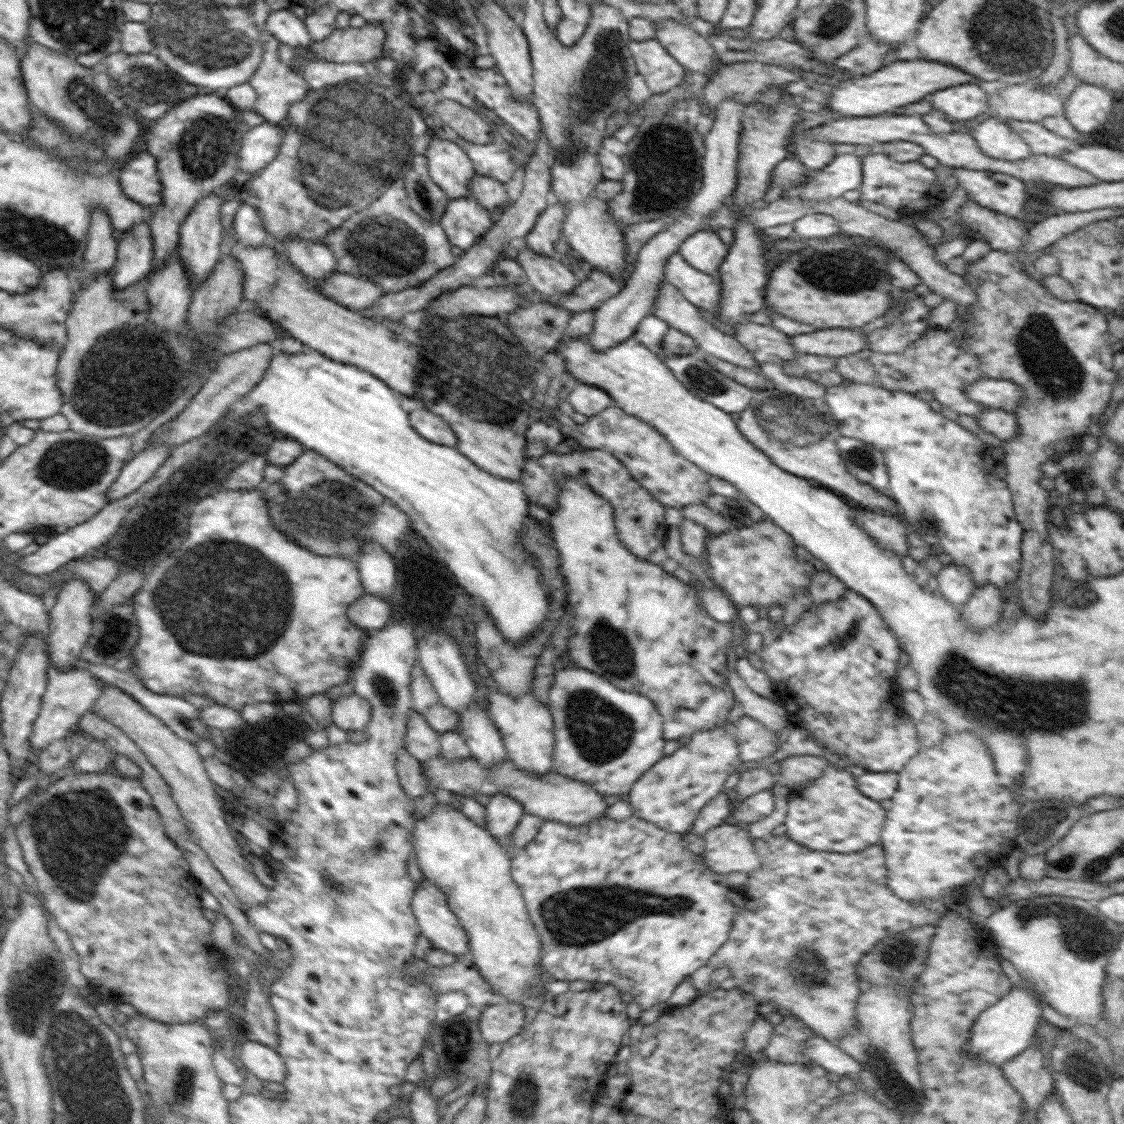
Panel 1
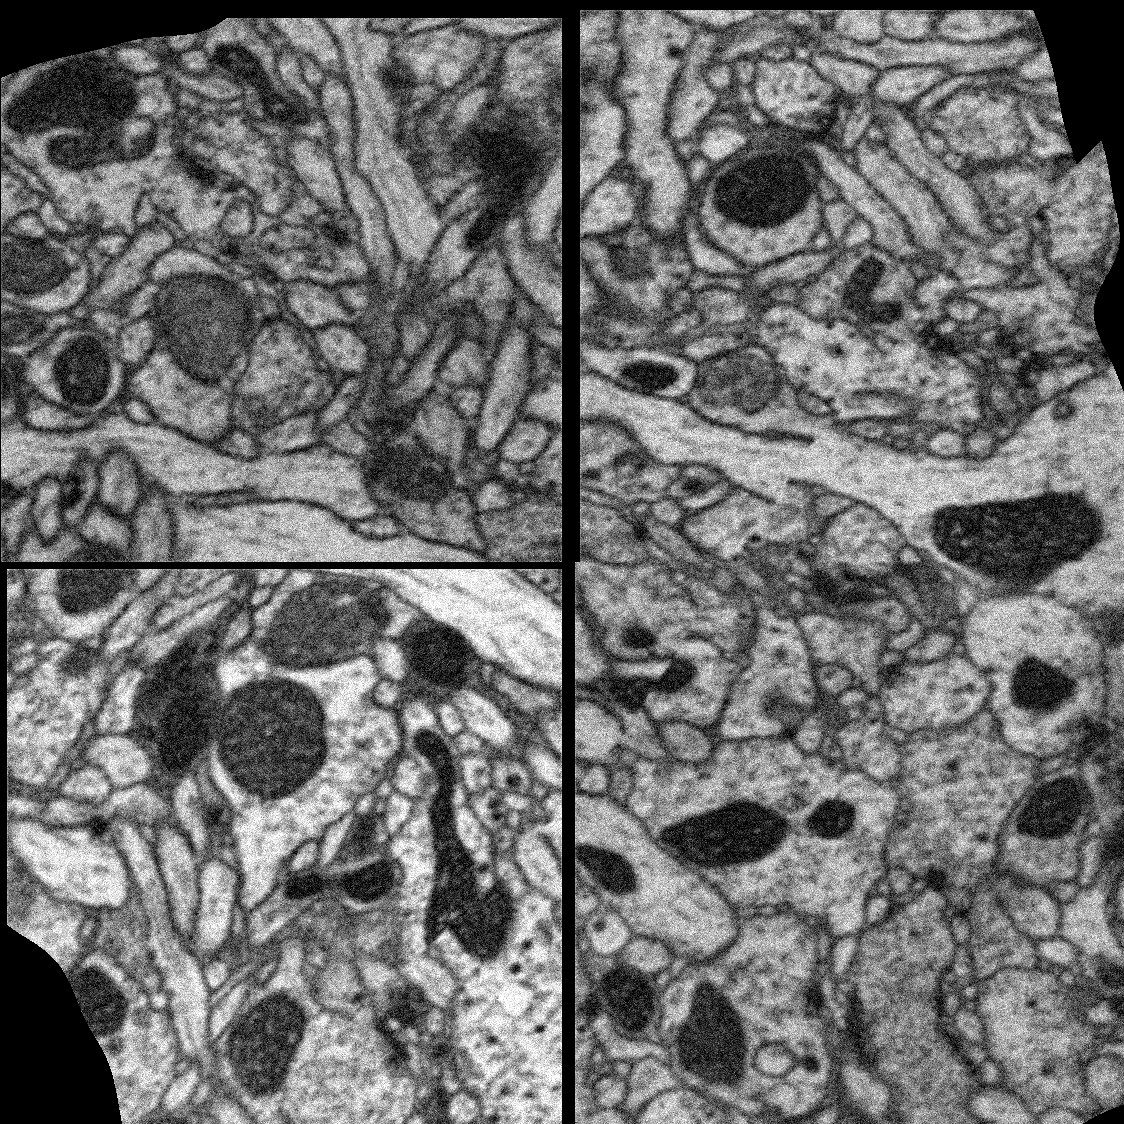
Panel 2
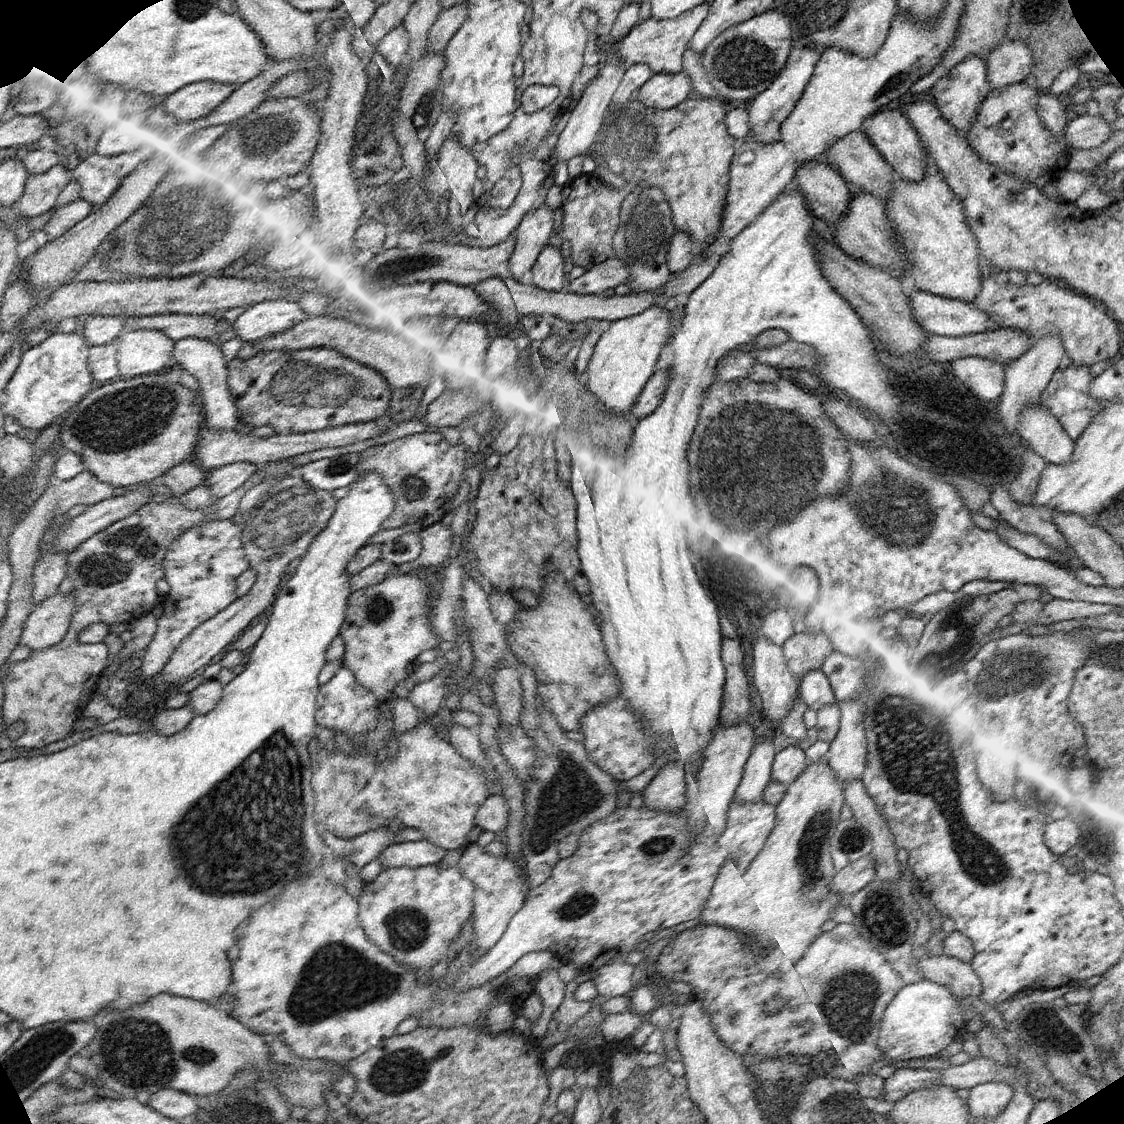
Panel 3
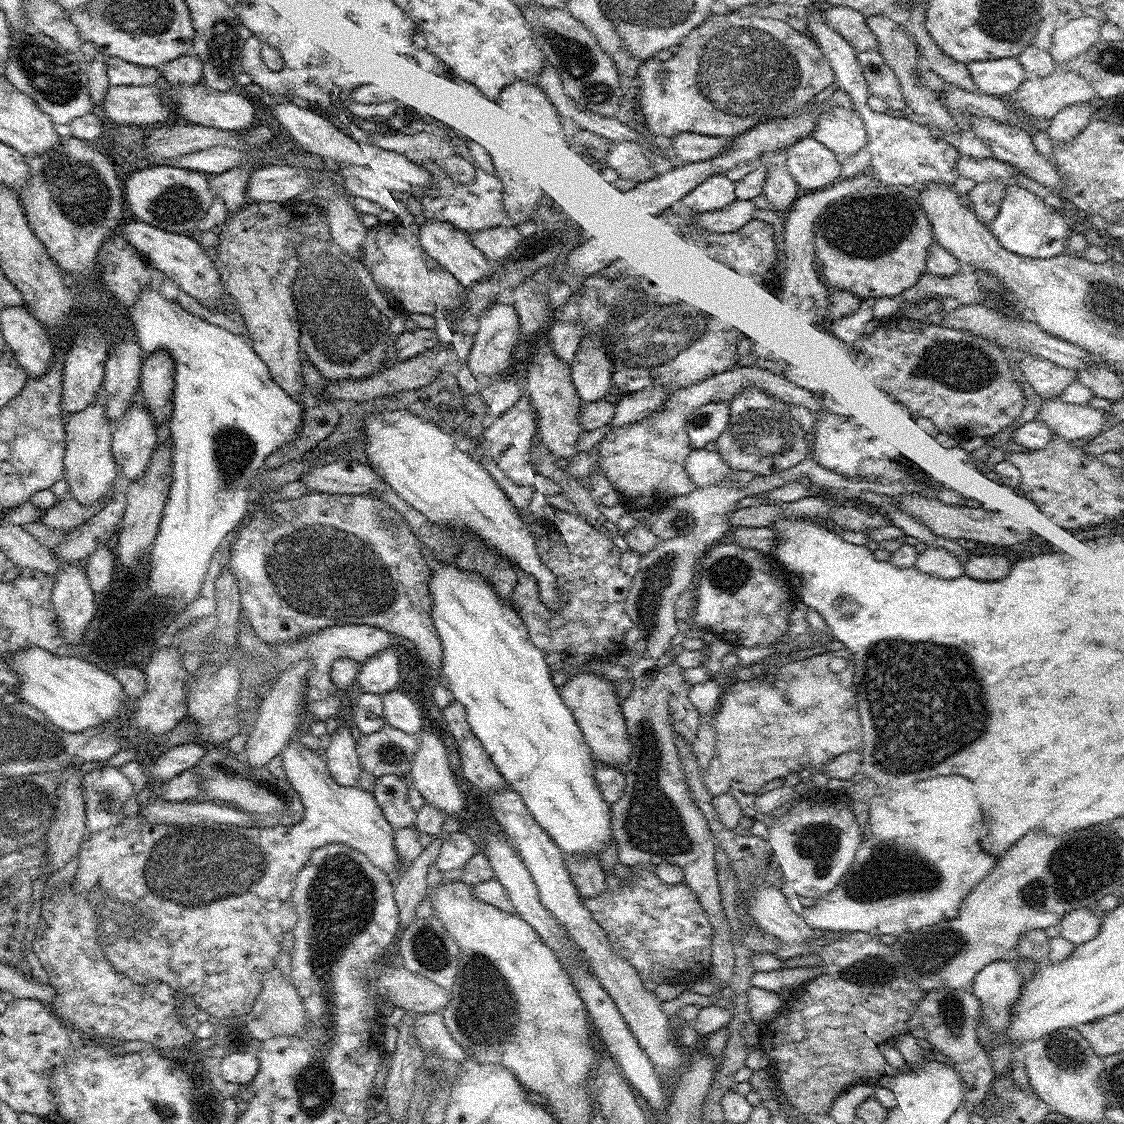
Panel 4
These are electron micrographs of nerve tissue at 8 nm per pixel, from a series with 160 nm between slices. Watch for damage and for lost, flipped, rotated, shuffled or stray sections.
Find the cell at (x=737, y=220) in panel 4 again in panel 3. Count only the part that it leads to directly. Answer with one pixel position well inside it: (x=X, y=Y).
(x=401, y=367)

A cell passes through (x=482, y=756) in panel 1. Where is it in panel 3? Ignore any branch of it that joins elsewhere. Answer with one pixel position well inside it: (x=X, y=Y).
(x=755, y=778)

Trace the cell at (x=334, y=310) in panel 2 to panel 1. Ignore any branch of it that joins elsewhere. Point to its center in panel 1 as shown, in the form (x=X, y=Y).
(x=449, y=167)

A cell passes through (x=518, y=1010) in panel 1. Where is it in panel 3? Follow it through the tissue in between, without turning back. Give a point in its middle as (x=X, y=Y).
(x=848, y=881)

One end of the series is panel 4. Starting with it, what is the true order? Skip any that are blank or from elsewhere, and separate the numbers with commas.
4, 3, 2, 1

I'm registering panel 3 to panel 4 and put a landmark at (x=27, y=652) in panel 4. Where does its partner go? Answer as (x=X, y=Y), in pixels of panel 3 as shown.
(x=1098, y=437)

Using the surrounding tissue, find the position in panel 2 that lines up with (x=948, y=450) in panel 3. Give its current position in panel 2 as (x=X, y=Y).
(x=188, y=741)

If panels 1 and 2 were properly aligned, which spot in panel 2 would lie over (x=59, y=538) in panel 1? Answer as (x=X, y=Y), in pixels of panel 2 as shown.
(x=104, y=739)

